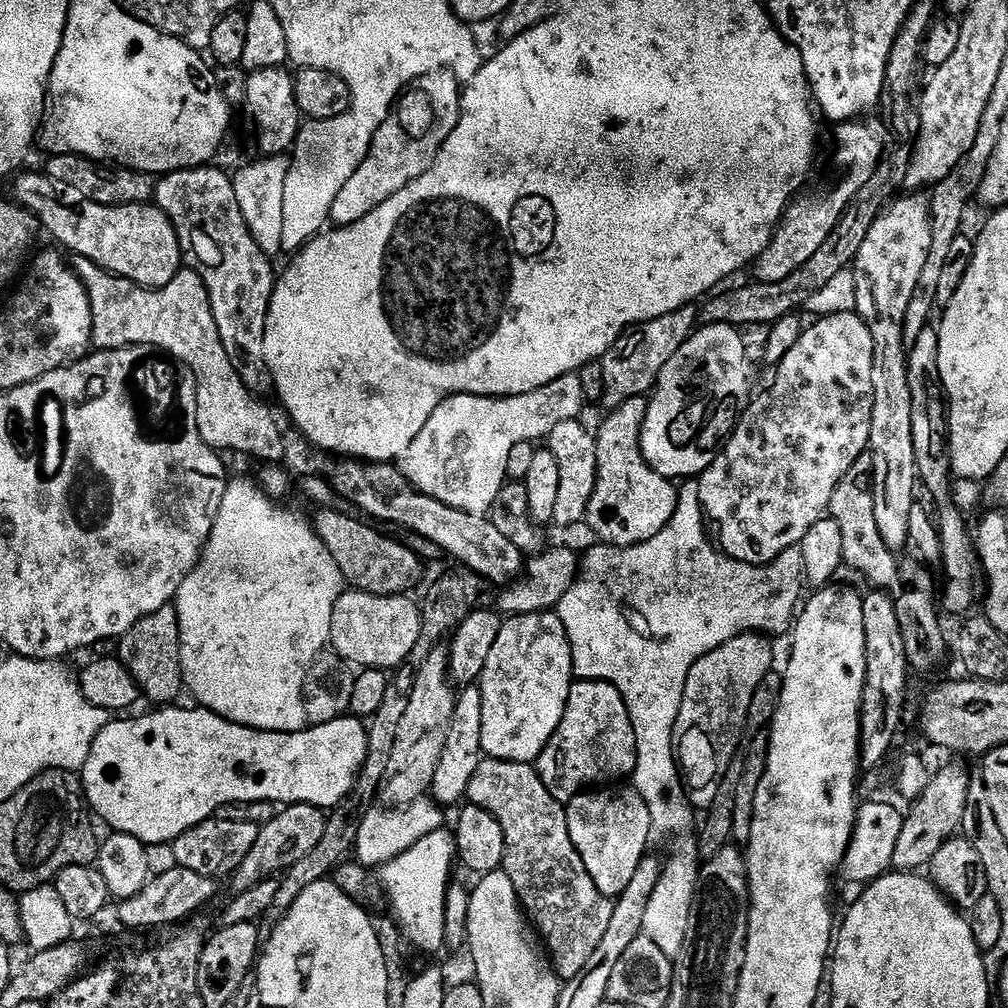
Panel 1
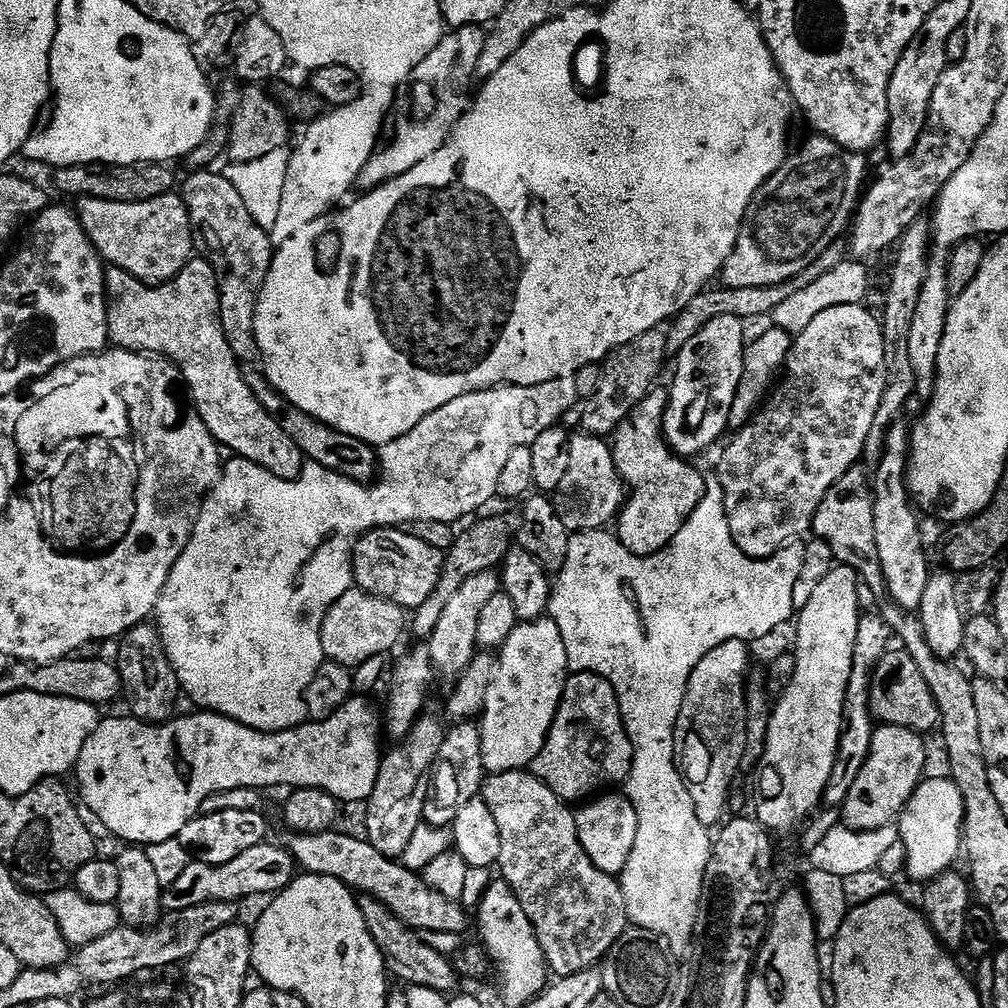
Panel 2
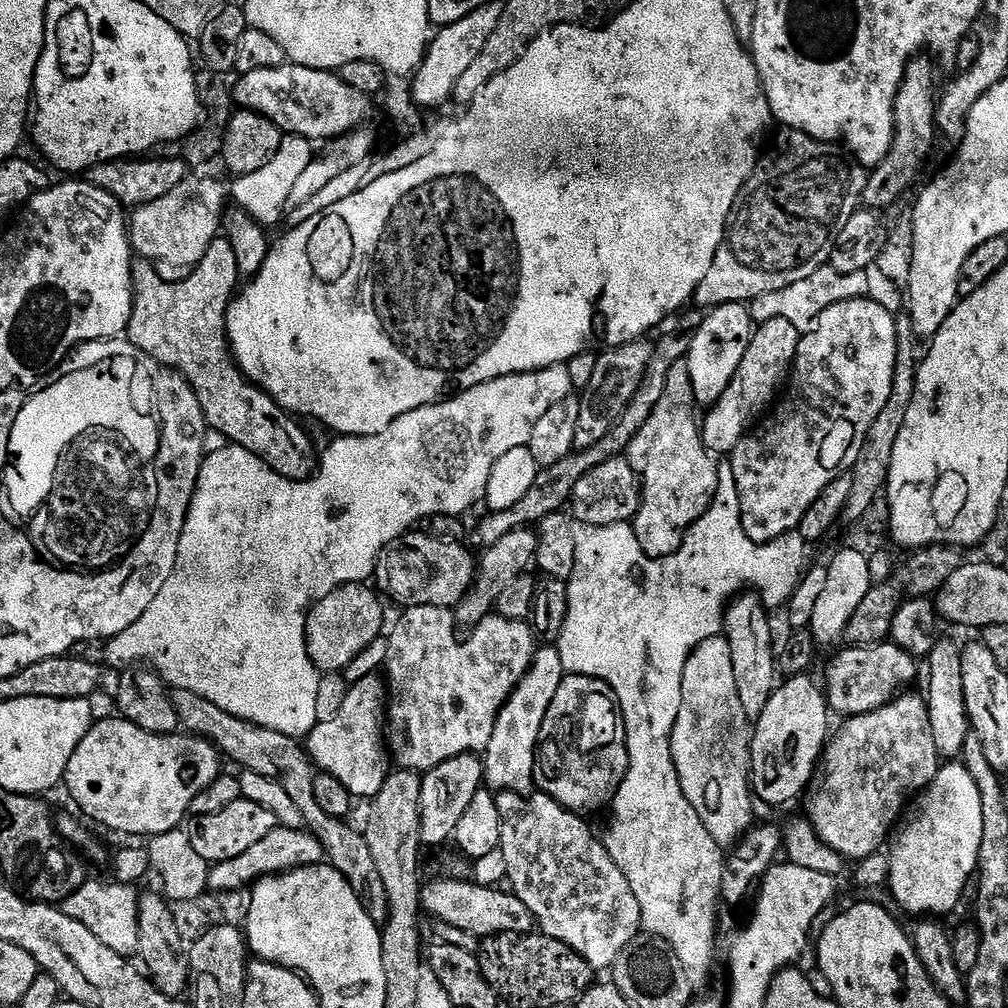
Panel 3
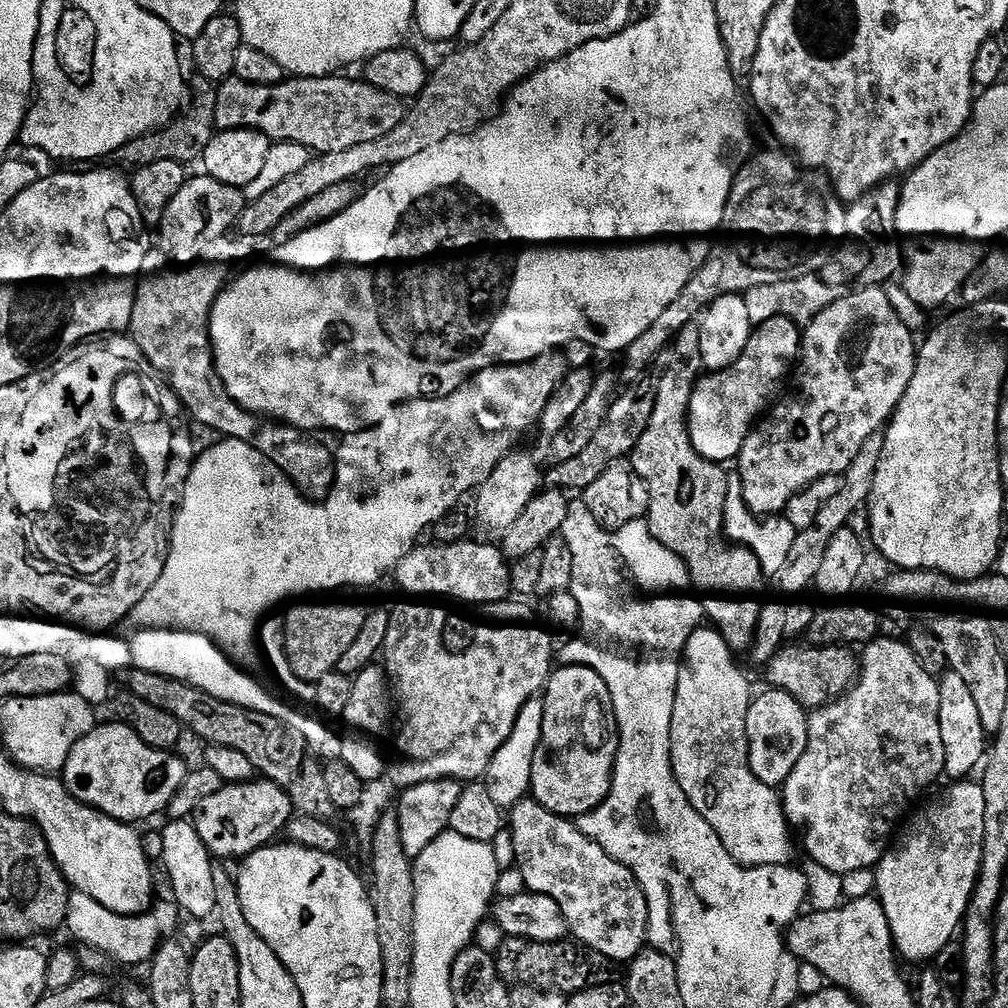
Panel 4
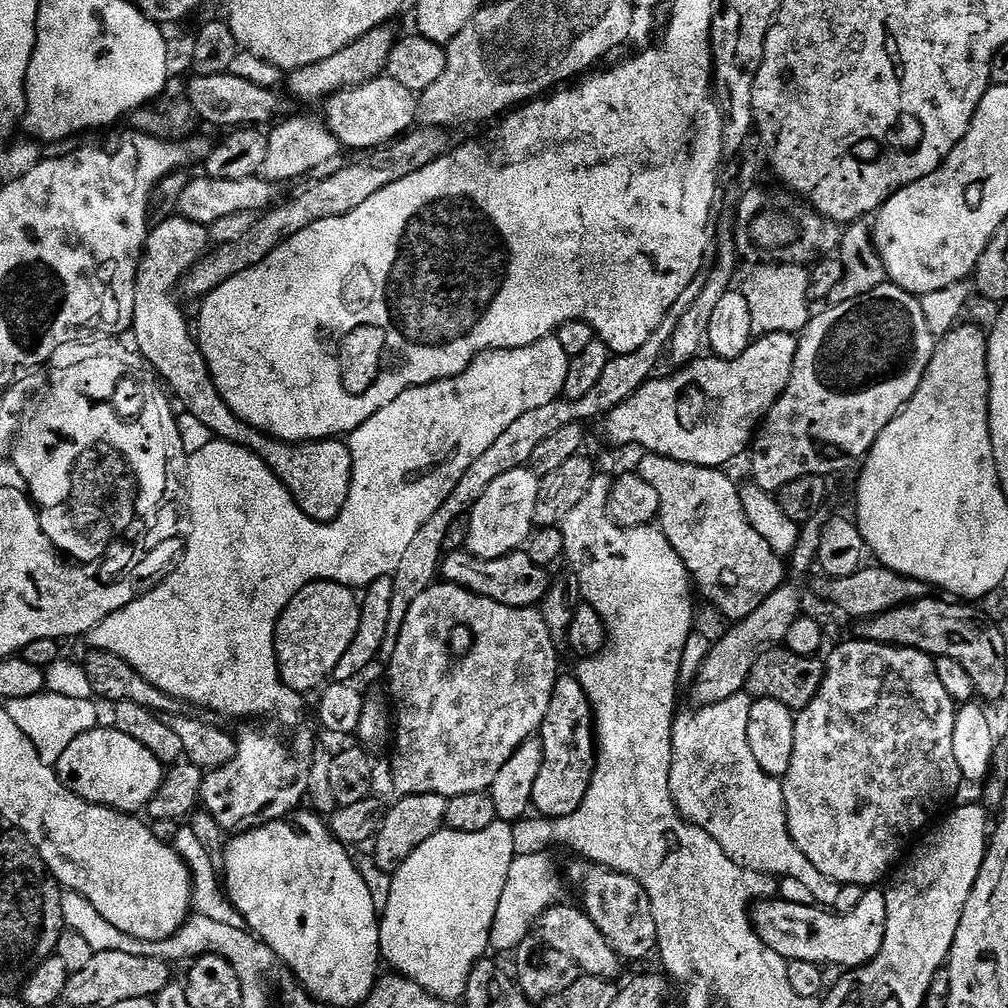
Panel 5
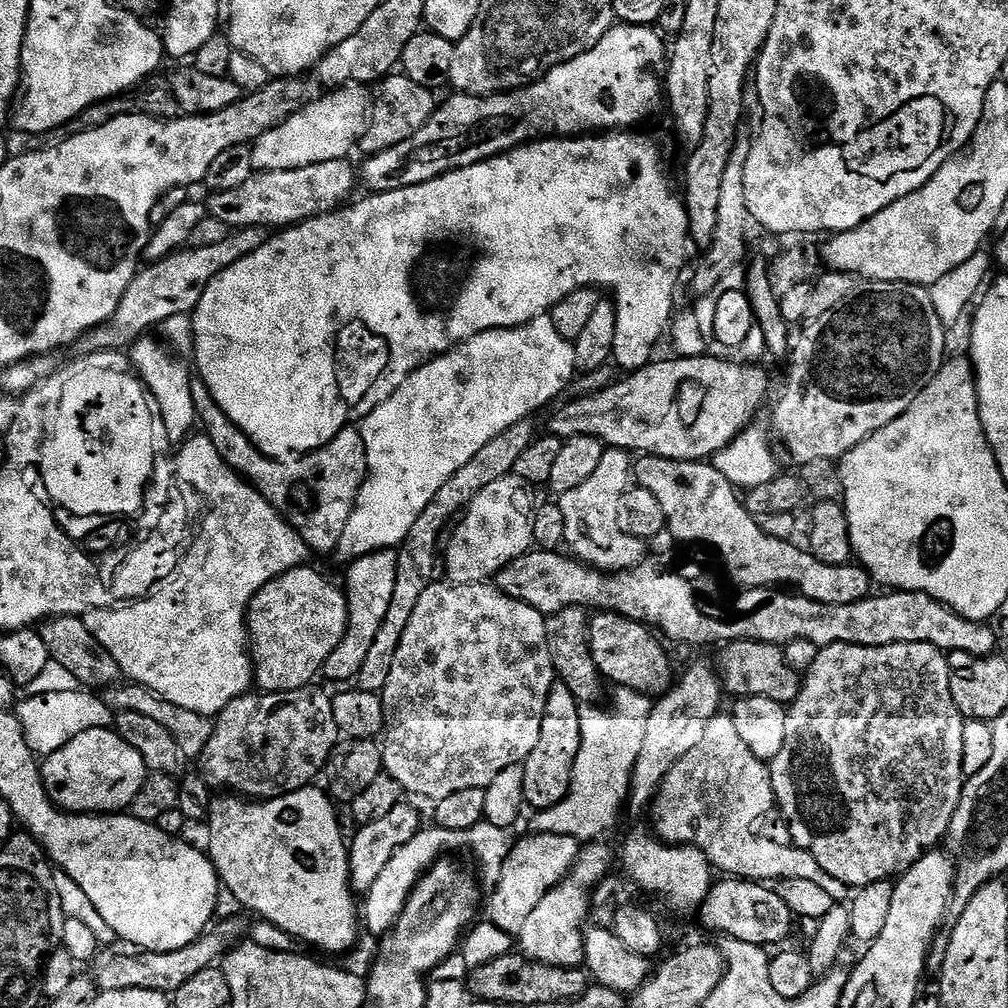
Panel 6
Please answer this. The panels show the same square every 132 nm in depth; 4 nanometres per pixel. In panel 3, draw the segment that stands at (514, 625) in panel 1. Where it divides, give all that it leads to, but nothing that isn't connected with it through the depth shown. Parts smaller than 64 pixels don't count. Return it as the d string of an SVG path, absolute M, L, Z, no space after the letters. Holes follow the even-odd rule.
M554 646L537 647L532 669L514 689L512 697L502 706L498 722L494 726L494 734L490 738L490 746L482 754L484 778L489 789L497 793L528 794L533 791L538 734L546 718L546 710L550 710L550 702L554 702L554 694L558 694L558 686L564 681L565 675L560 651Z

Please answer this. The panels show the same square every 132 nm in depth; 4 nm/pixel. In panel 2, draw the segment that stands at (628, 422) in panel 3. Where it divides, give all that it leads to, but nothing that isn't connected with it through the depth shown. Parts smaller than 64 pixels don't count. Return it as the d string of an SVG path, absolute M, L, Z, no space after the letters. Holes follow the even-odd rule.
M840 242L831 244L826 250L826 254L822 254L822 258L818 258L818 262L814 262L809 268L802 270L802 274L798 274L793 280L787 280L784 284L775 284L774 286L742 286L741 288L716 286L717 288L713 287L711 290L699 292L671 321L668 329L669 353L680 353L686 346L686 342L690 342L690 338L694 338L694 334L698 334L698 330L702 330L702 326L714 322L714 318L733 316L739 320L751 322L755 316L771 317L775 308L781 306L786 298L790 298L796 291L805 290L812 282L818 281L818 278L829 273L830 270L834 270L836 266L846 260L846 248L845 245L844 248L842 245L843 243ZM488 516L488 517L485 518L485 520L480 520L480 521L479 520L480 519L477 519L475 522L472 522L472 523L477 522L477 524L470 525L469 528L468 528L468 532L462 533L461 536L458 537L457 540L453 542L452 549L450 549L450 550L447 549L446 555L444 557L444 573L442 574L442 578L440 579L438 586L434 590L434 594L432 594L430 596L430 598L428 598L426 600L426 602L424 603L424 605L422 607L415 609L413 616L416 616L416 617L414 617L413 620L412 620L412 617L411 617L411 620L410 620L411 631L412 631L412 628L413 628L413 630L416 631L417 634L421 636L421 638L427 638L427 637L431 636L432 631L434 630L434 626L438 626L438 618L442 618L442 610L446 610L446 602L450 602L450 598L454 598L454 594L458 594L458 588L460 586L462 586L462 584L464 582L466 582L466 580L468 578L474 578L474 576L476 574L482 574L483 572L491 572L493 570L499 569L501 567L501 565L503 565L504 558L505 558L505 556L507 556L509 550L512 547L514 547L514 520L513 520L513 517L512 517L512 520L511 520L511 518L508 517L508 516Z

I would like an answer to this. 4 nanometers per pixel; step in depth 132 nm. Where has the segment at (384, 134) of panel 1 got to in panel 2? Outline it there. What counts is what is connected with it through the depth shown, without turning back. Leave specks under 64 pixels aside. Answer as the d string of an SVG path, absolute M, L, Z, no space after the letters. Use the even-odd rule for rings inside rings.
M474 24L449 31L438 46L434 46L434 50L430 50L430 54L426 54L426 58L409 72L394 105L396 125L392 128L392 141L388 148L381 147L360 171L358 184L361 189L371 190L389 180L397 180L402 174L414 170L414 166L426 162L430 154L448 141L466 111L460 95L467 90L471 80L477 79L476 67L478 58L482 58L485 35L485 29Z

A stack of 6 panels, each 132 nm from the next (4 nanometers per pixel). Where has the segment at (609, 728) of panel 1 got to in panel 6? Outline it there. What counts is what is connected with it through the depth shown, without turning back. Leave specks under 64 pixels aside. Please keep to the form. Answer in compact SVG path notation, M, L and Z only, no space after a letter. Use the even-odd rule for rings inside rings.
M562 683L552 685L546 698L546 710L542 718L542 734L538 734L538 746L530 750L523 762L524 803L529 809L553 808L566 798L574 774L574 762L578 758L578 746L582 742L581 705Z

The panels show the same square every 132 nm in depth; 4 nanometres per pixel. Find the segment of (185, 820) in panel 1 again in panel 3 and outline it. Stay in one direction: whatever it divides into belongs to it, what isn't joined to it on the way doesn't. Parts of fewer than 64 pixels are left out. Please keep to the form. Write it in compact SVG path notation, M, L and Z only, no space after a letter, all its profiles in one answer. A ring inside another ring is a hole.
M379 675L362 678L357 684L349 687L346 702L342 702L342 710L338 710L338 715L335 718L330 718L330 722L317 723L307 741L306 751L312 757L313 765L320 772L338 778L338 782L342 782L342 786L346 786L346 790L350 790L353 798L376 796L378 790L382 790L388 777L390 753L386 747L386 705L389 699L390 693L385 681ZM97 719L86 738L78 742L78 750L70 758L63 783L68 784L72 800L92 820L97 820L112 832L129 832L132 836L151 838L181 827L188 816L188 807L202 790L206 790L221 775L222 757L208 740L191 734L155 736L128 720Z

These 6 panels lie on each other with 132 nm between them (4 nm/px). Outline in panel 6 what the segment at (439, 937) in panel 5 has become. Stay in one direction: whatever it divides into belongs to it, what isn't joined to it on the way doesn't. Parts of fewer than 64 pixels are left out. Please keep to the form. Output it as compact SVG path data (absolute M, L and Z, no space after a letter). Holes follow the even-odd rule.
M487 822L465 832L455 832L435 826L421 827L420 832L414 838L410 838L410 842L406 842L406 846L402 846L402 850L398 850L394 854L394 858L390 858L390 862L386 862L382 874L378 874L374 886L370 886L370 890L363 897L362 924L367 935L369 932L372 936L383 938L393 931L400 923L402 910L421 876L445 854L452 854L455 848L469 848L473 858L480 863L481 873L479 872L479 875L482 877L483 883L495 886L500 881L502 866L506 866L506 858L514 843L513 837L510 838L508 835L510 835L509 829L499 828Z

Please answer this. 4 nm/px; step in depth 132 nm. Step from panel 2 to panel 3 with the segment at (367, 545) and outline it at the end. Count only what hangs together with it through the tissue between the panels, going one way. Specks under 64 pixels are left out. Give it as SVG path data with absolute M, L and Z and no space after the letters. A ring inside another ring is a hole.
M416 530L390 542L381 550L380 557L376 559L374 584L385 597L388 595L394 603L400 604L401 609L418 606L455 609L470 590L472 580L476 577L477 563L477 557L471 556L462 545L451 544L448 540L435 540Z

